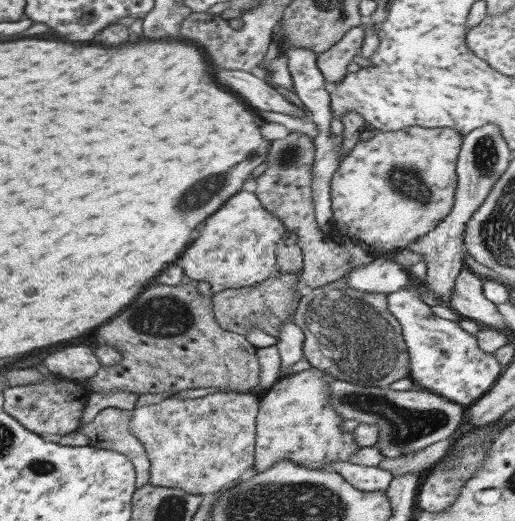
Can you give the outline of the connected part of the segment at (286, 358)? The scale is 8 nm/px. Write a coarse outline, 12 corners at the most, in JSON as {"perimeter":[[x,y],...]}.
{"perimeter":[[293,318],[279,325],[277,376],[304,358],[303,333]]}

